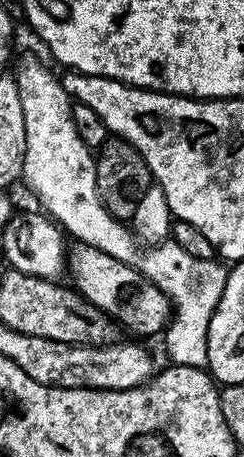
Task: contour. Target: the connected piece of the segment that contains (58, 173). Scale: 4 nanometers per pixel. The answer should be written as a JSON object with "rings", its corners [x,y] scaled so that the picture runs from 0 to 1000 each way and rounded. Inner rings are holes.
{"rings":[[[90,118],[78,127],[70,120],[66,144],[70,136],[66,168],[82,193],[82,228],[98,234],[107,291],[107,339],[90,370],[98,398],[123,405],[127,420],[172,440],[168,457],[234,486],[291,523],[361,534],[377,543],[410,543],[410,551],[443,551],[443,560],[492,569],[508,580],[545,582],[586,604],[615,608],[623,621],[656,630],[656,639],[672,639],[705,672],[705,694],[672,724],[693,790],[717,801],[840,803],[852,709],[869,700],[885,665],[902,665],[902,648],[918,639],[934,597],[930,584],[893,569],[783,560],[709,525],[582,536],[570,523],[553,521],[545,501],[504,479],[455,473],[443,455],[426,455],[393,411],[389,339],[344,315],[344,306],[328,306],[328,289],[311,289],[311,271],[287,243],[295,217],[287,204],[258,193],[250,168],[234,160],[221,164],[139,118]]]}

